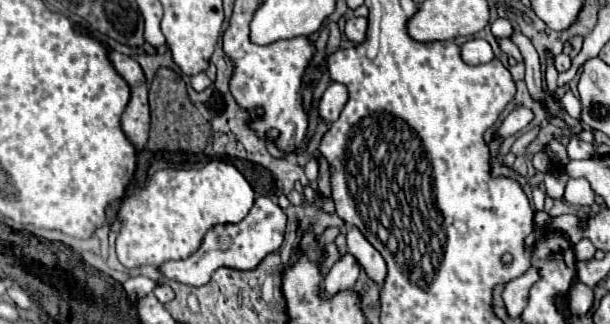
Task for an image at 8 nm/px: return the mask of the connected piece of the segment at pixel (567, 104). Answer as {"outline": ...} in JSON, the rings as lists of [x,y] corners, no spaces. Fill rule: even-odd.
{"outline":[[[567,91],[567,93],[565,93],[565,97],[563,97],[561,101],[563,101],[565,111],[567,111],[573,119],[581,119],[581,103],[579,103],[579,99],[577,99],[577,97],[573,97],[573,93],[571,93],[571,91]]]}

